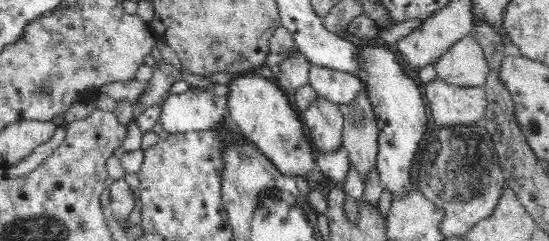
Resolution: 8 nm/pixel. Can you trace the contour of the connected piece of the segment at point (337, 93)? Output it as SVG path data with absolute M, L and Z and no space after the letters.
M312 65L308 82L316 92L335 103L351 103L361 92L360 81L351 72Z

